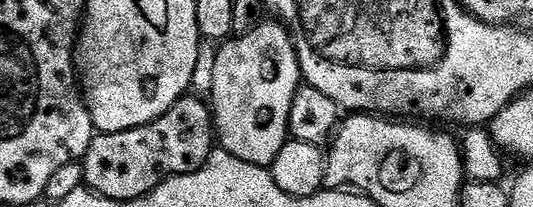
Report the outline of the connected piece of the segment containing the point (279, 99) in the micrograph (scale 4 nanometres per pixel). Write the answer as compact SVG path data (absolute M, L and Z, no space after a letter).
M280 21L272 22L276 23L260 22L250 33L229 38L217 50L214 61L214 85L210 96L212 122L219 146L226 153L250 165L266 168L271 168L274 157L278 157L278 149L282 149L282 145L290 138L290 105L294 105L294 97L302 85L293 36L289 28L287 31Z

